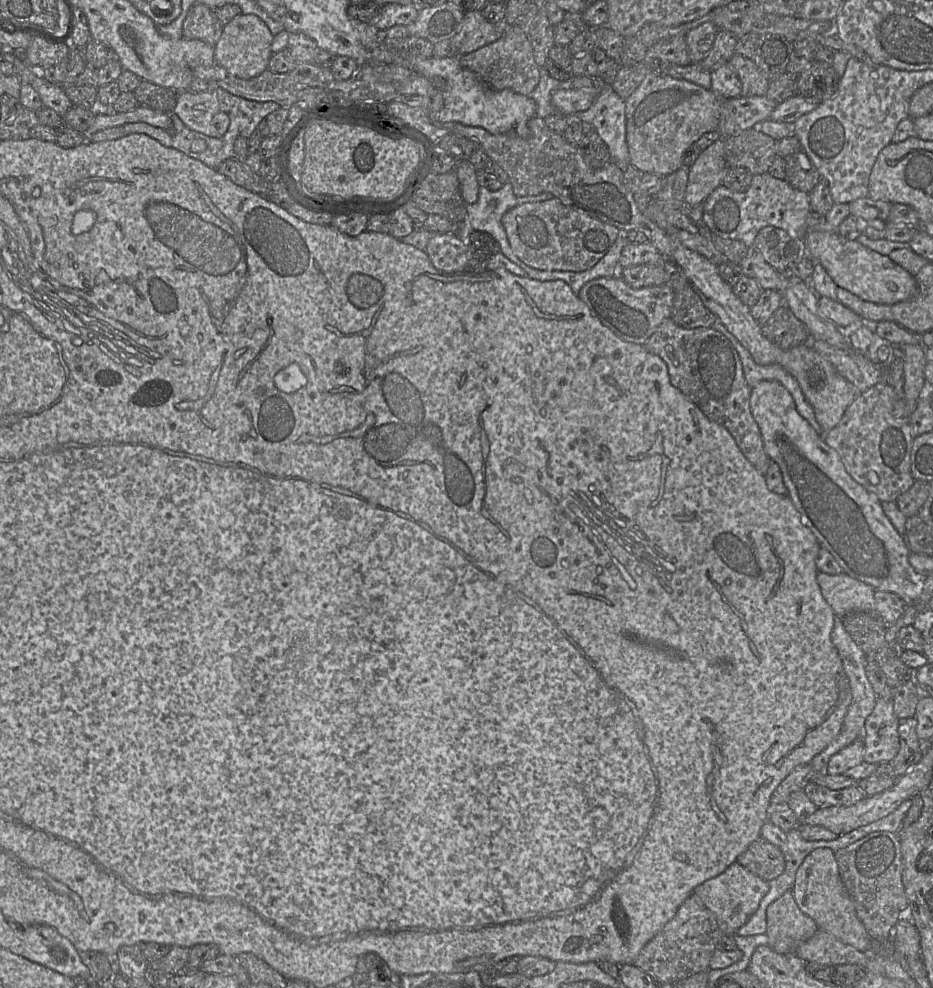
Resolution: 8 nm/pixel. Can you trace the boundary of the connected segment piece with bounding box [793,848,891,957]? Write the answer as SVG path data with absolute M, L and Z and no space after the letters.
M817 848L809 853L796 872L794 899L799 909L812 918L818 929L834 935L866 955L890 953L887 943L874 942L856 914L854 904L839 874L835 853L829 848Z

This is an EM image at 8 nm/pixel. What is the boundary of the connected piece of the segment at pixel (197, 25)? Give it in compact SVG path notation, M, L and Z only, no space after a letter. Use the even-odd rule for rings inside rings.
M204 4L192 5L183 22L183 38L201 40L214 47L224 27L214 9Z

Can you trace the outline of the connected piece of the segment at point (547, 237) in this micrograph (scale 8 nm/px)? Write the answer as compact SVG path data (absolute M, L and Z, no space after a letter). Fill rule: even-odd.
M556 197L534 203L520 204L502 216L502 224L513 253L526 265L544 271L582 272L592 268L616 241L620 230L595 219L587 213L564 205Z

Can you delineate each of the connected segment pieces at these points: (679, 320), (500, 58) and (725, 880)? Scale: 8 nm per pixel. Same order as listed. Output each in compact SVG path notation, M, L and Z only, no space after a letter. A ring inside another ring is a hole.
M671 270L668 284L673 290L672 320L686 329L712 327L718 320L702 302L689 281L678 270Z
M505 26L500 38L471 53L460 55L460 62L494 90L510 89L529 96L540 81L540 67L535 61L530 38L525 28L519 26Z
M736 861L720 875L697 886L693 894L698 896L705 907L714 914L720 929L725 936L728 936L736 935L737 930L757 911L769 888L767 881L756 876Z

